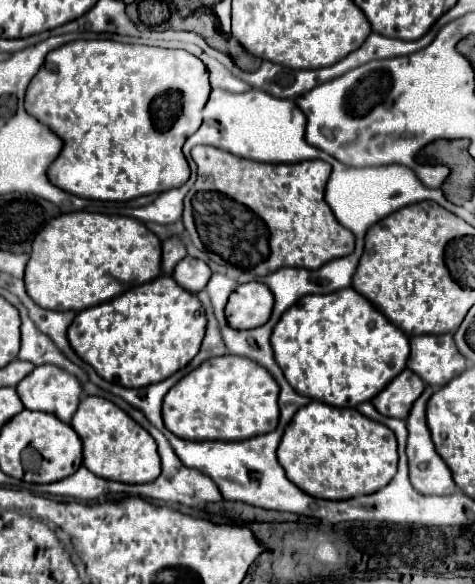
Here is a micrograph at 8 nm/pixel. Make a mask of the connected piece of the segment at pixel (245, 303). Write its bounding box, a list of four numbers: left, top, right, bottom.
[225,283,273,329]

